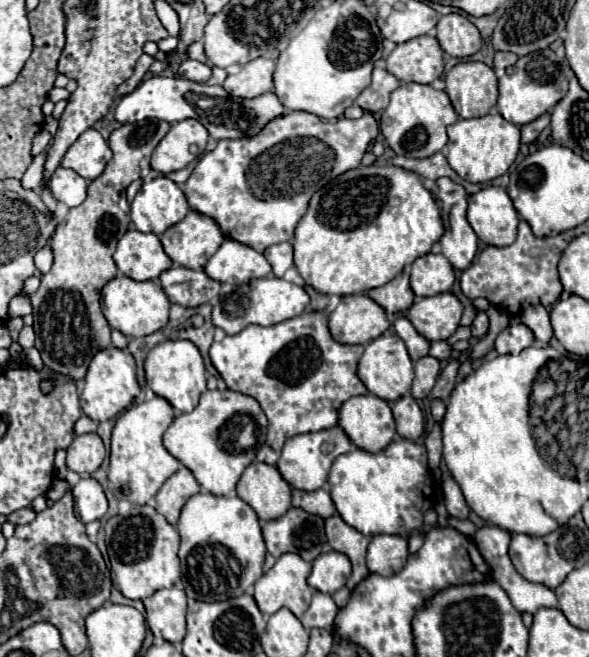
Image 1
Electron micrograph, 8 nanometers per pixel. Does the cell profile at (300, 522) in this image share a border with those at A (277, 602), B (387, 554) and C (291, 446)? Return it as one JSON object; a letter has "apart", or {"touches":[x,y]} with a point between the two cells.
{"A":{"touches":[297,554]},"B":"apart","C":"apart"}

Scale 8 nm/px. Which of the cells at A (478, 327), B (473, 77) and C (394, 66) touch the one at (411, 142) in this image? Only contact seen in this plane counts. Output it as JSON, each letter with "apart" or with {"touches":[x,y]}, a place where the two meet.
{"A":"apart","B":{"touches":[451,102]},"C":{"touches":[417,82]}}

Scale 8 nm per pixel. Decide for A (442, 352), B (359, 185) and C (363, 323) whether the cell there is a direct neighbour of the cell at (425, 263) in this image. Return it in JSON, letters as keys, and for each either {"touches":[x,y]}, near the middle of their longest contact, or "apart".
{"A":"apart","B":{"touches":[419,256]},"C":"apart"}

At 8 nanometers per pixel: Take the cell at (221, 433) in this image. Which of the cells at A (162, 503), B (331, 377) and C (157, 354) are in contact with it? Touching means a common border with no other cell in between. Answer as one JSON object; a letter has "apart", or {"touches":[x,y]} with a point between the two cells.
{"A":{"touches":[193,475]},"B":{"touches":[257,402]},"C":{"touches":[197,404]}}

